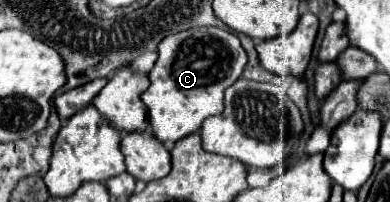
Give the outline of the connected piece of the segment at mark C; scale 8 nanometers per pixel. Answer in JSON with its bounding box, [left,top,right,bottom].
[141,27,247,147]

